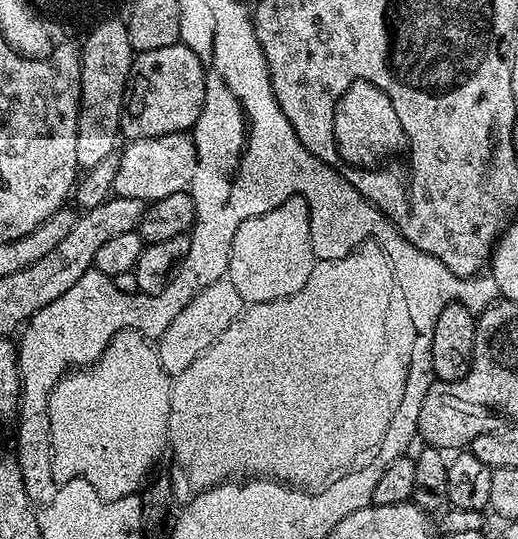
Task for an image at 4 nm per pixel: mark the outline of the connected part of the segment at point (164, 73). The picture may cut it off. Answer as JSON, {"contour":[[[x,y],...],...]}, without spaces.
{"contour":[[[183,43],[170,47],[158,47],[158,51],[136,53],[132,59],[132,70],[128,76],[128,85],[124,89],[124,110],[120,116],[120,132],[128,141],[154,139],[171,133],[188,133],[196,128],[198,115],[206,99],[206,79],[204,64]]]}

